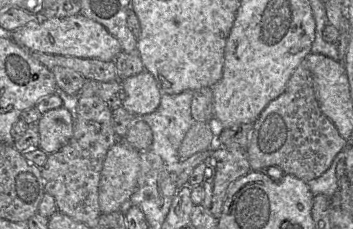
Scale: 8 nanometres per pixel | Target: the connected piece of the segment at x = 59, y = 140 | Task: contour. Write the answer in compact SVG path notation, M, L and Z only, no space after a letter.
M63 106L43 113L37 125L39 148L46 154L52 154L61 149L69 142L74 133L72 115Z

